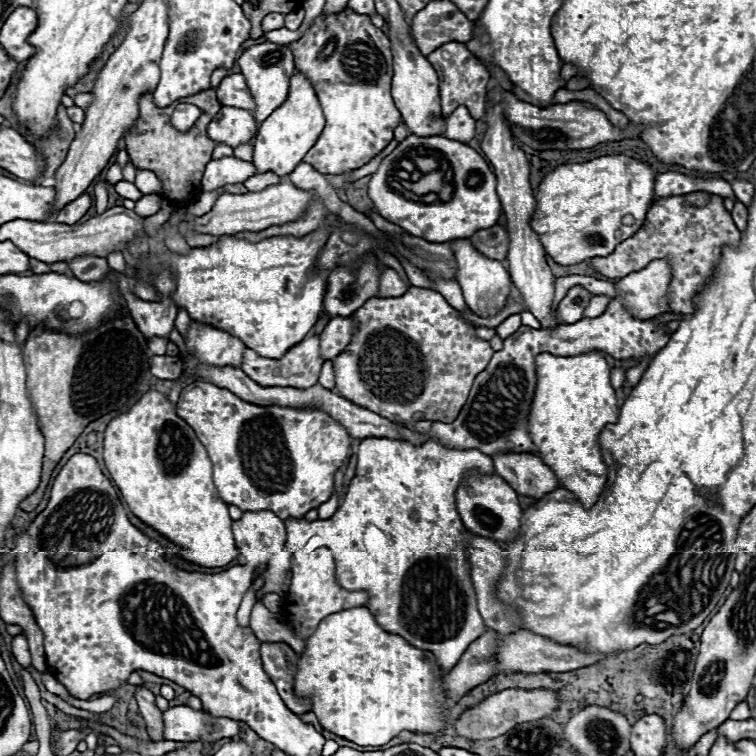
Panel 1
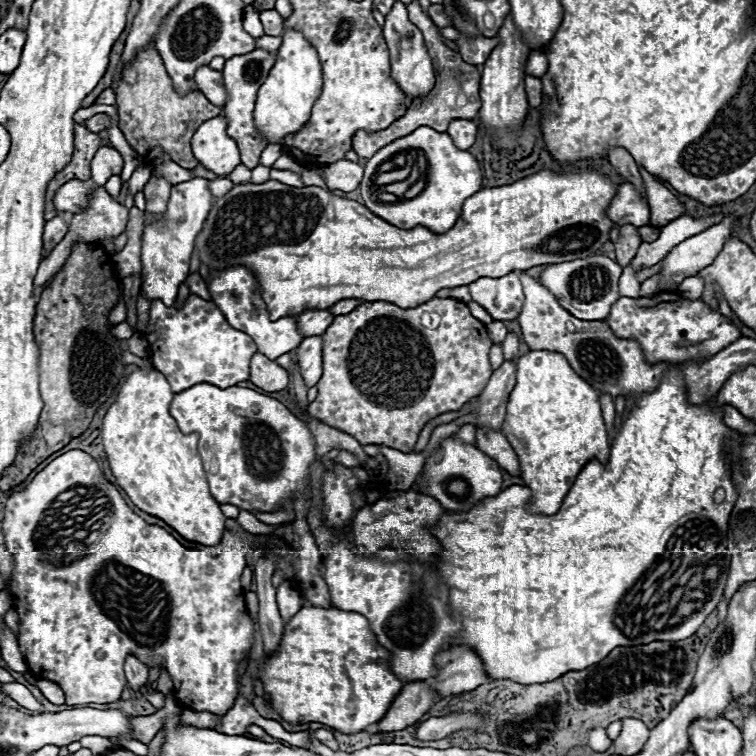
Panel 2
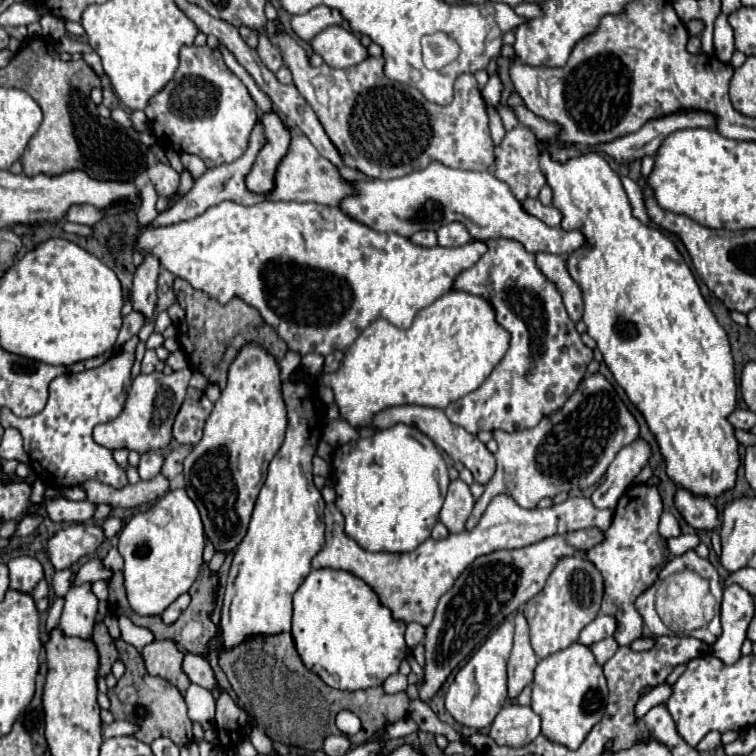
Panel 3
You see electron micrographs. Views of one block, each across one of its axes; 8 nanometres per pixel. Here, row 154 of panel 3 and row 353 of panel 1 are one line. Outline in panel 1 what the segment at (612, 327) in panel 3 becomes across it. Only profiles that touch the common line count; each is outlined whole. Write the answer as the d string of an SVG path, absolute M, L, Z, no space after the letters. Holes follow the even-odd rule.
M542 352L536 356L536 374L538 374L538 386L536 396L532 402L532 410L528 416L528 430L538 446L540 458L554 470L558 480L566 490L572 490L578 500L590 508L598 496L602 494L606 482L608 482L608 468L602 458L600 450L600 432L606 424L618 420L618 406L616 406L616 392L610 384L610 366L602 352L584 352L576 356L552 356L548 352Z

